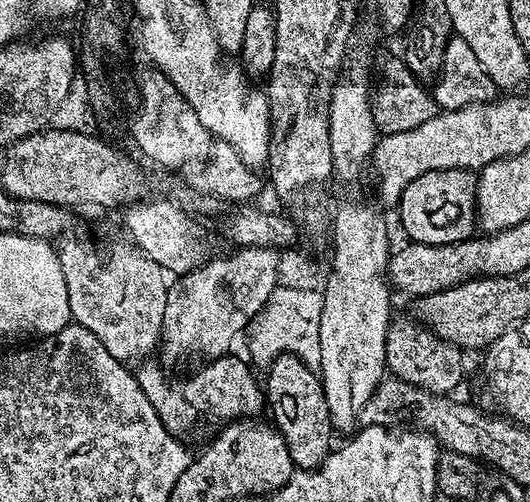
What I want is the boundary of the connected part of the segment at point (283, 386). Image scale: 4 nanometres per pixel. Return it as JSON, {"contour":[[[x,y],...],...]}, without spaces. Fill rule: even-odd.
{"contour":[[[297,355],[278,356],[268,364],[266,374],[266,407],[269,412],[272,410],[271,422],[290,451],[293,468],[315,471],[329,455],[334,436],[334,428],[326,409],[324,385],[320,382],[319,374],[310,370]]]}

